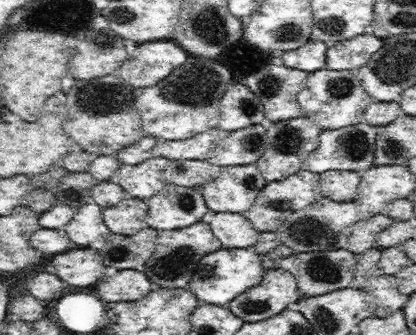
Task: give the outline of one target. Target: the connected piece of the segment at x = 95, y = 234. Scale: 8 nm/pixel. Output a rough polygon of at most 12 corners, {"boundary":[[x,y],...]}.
{"boundary":[[78,207],[65,230],[78,247],[106,240],[102,207]]}

